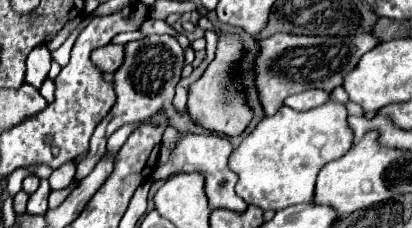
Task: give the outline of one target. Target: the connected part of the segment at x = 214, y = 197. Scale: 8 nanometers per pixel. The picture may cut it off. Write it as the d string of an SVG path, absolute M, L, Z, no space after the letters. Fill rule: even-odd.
M180 132L174 148L170 152L170 158L165 166L158 167L152 175L152 181L166 180L176 172L200 172L206 178L206 196L210 202L210 208L228 208L228 210L244 210L246 202L234 192L238 176L228 168L228 156L232 154L232 146L228 140L222 140L218 134L206 132L206 134L192 134L192 132Z

